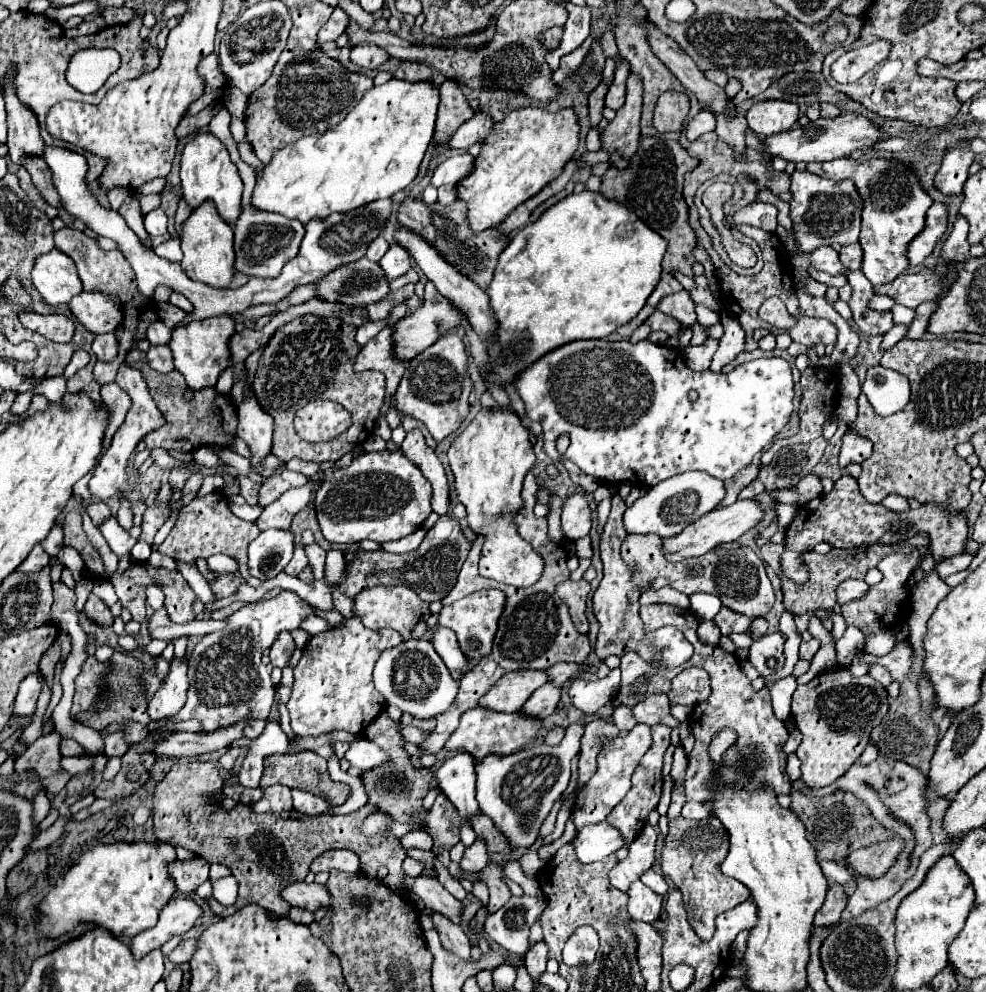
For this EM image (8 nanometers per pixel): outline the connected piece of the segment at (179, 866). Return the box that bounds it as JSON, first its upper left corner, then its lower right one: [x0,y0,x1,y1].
[170,857,210,893]

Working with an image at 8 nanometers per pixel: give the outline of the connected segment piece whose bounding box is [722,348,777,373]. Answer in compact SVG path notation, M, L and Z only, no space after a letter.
M757 348L755 351L750 352L750 353L744 351L742 353L740 353L732 362L730 362L728 365L726 365L722 369L722 372L728 373L728 372L732 371L732 369L737 367L738 365L748 362L750 360L760 358L760 356L777 357L777 348L775 348L774 350L772 350L769 353L765 353L760 348Z

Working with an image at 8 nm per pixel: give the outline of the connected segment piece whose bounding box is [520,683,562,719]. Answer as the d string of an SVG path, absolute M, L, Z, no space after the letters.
M544 683L540 689L536 689L536 693L526 701L526 705L520 709L520 713L524 715L532 715L532 717L548 717L554 707L560 701L560 693L562 687L556 687L554 683Z

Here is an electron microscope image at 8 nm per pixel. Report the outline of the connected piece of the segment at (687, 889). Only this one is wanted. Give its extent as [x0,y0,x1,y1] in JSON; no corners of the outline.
[660,817,750,941]

